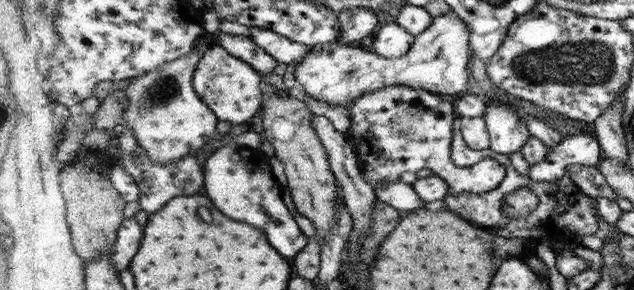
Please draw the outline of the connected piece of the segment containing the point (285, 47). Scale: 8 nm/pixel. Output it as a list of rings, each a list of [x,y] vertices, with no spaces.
[[[258,26],[250,27],[250,29],[255,37],[254,42],[272,54],[276,61],[283,62],[287,66],[294,68],[299,61],[302,61],[303,57],[306,57],[307,53],[310,53],[311,47],[279,36],[275,34],[275,31],[262,29]]]

